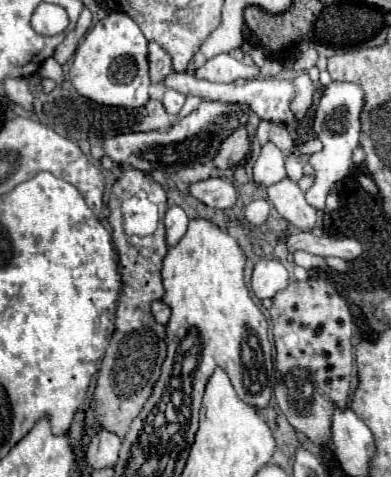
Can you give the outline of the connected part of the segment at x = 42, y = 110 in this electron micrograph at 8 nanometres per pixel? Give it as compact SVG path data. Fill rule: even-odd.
M30 85L30 91L34 95L34 111L40 119L40 123L48 125L50 129L56 129L56 133L80 139L80 141L98 141L104 137L114 137L120 133L132 133L132 131L168 131L172 127L172 117L166 113L160 101L150 99L140 109L126 109L126 107L106 107L98 105L86 97L80 97L78 93L72 93L68 89L56 87L50 93L44 93L40 85Z

